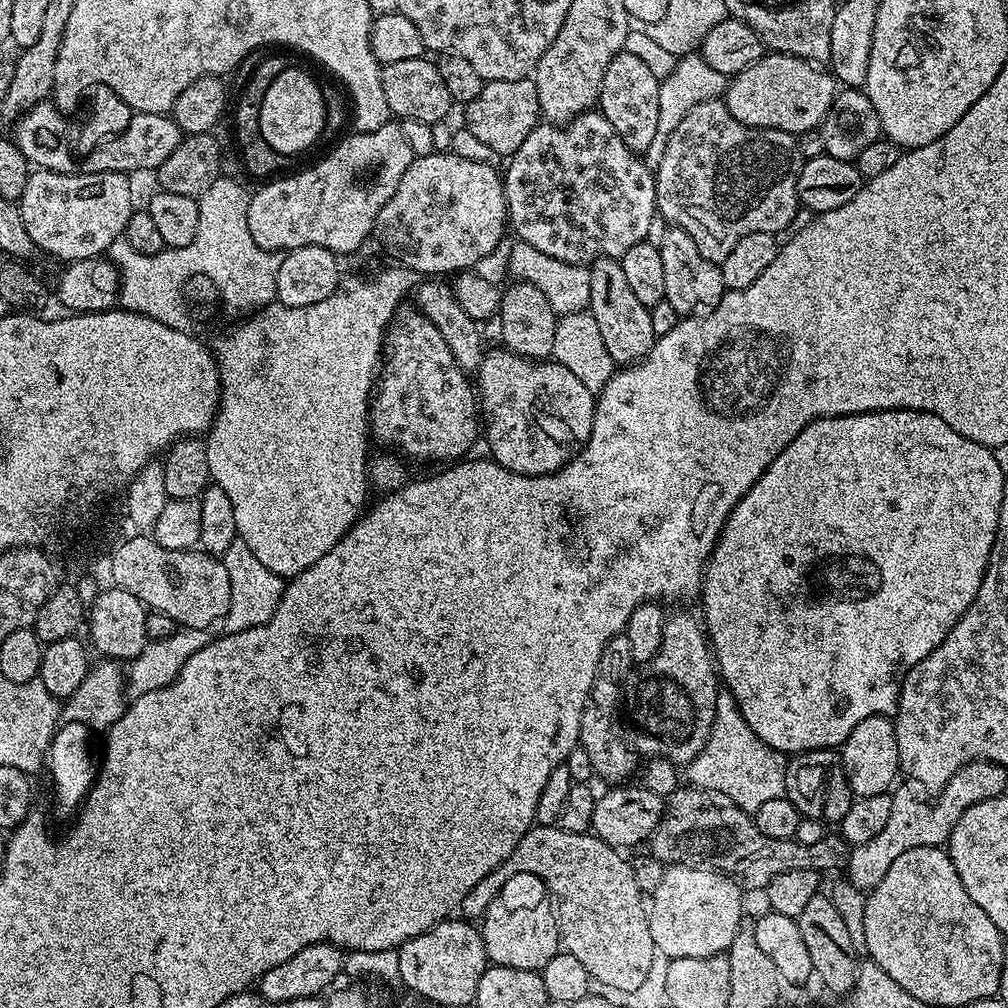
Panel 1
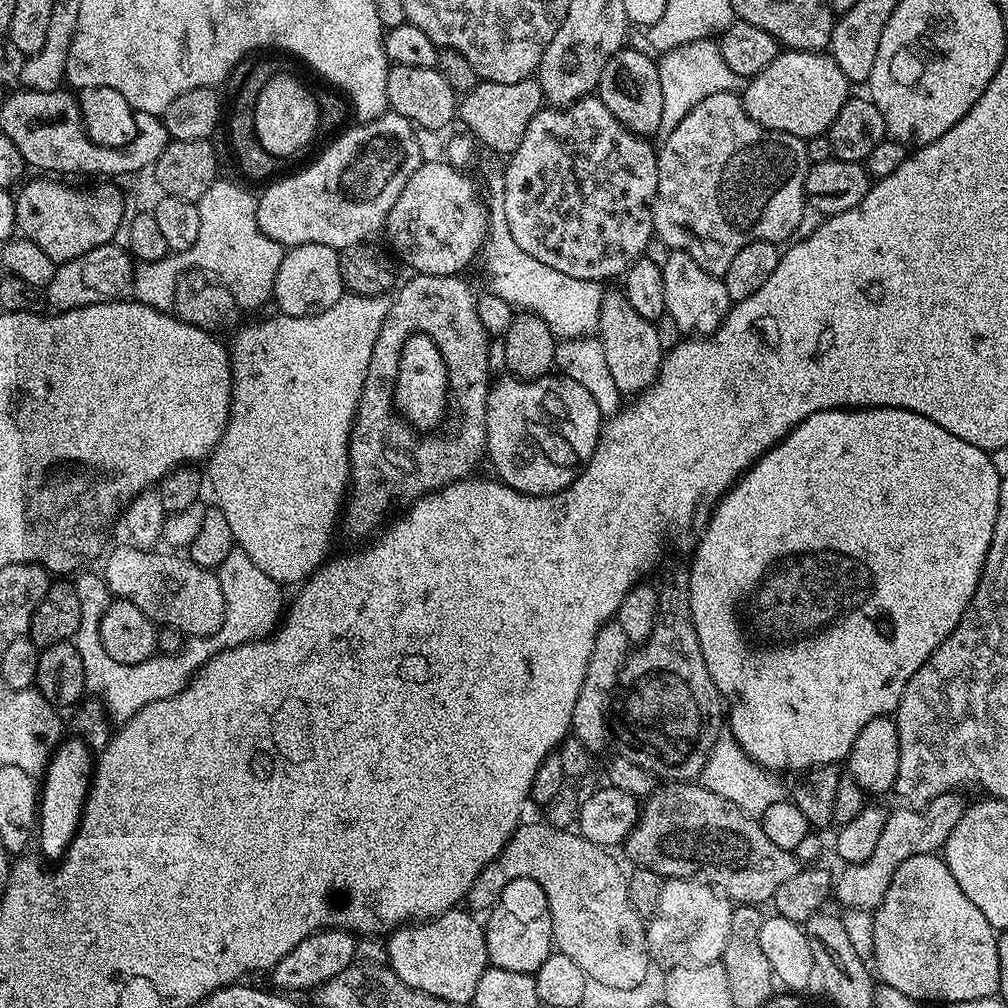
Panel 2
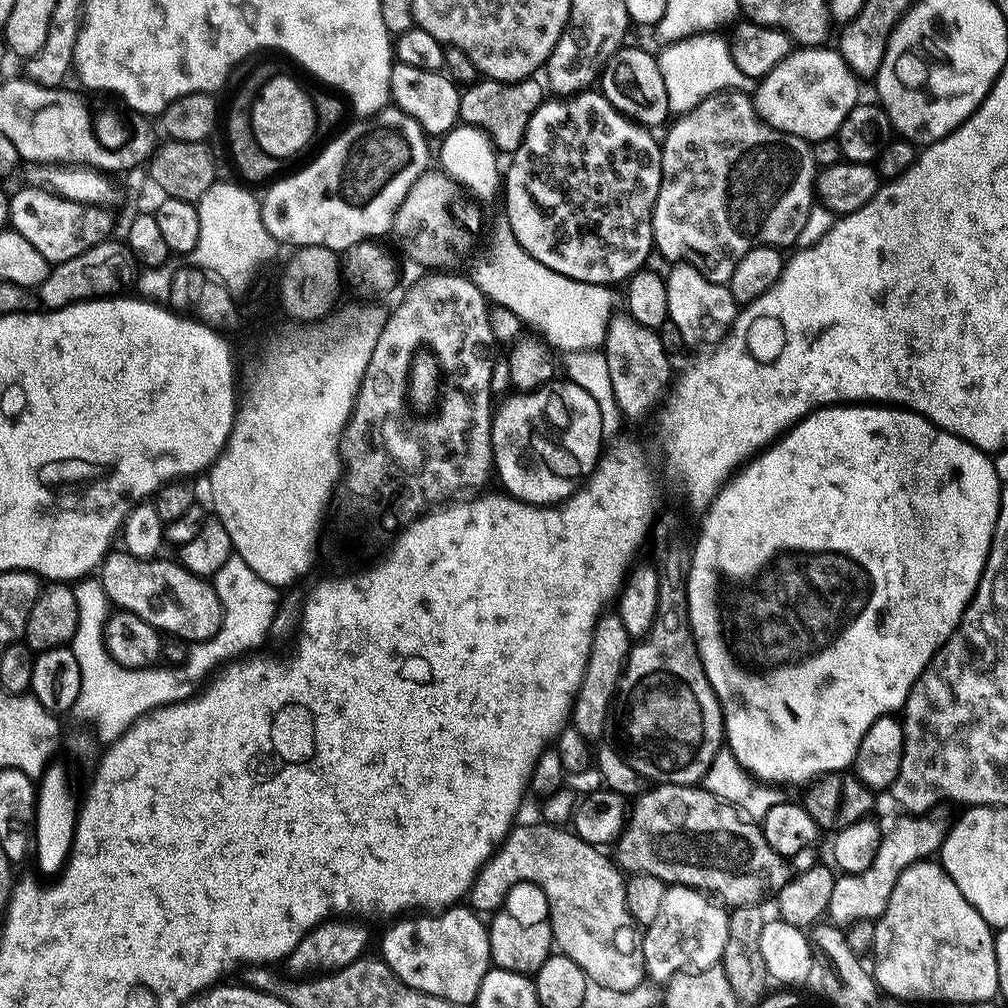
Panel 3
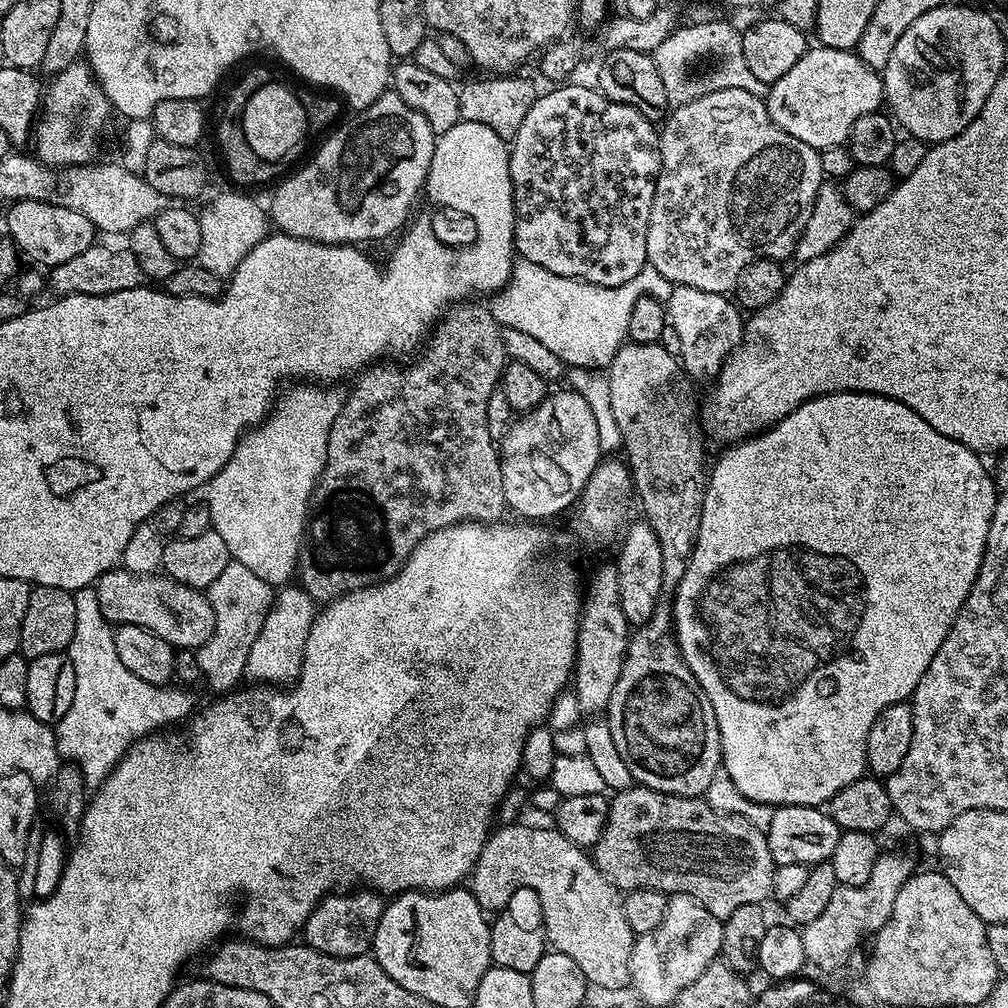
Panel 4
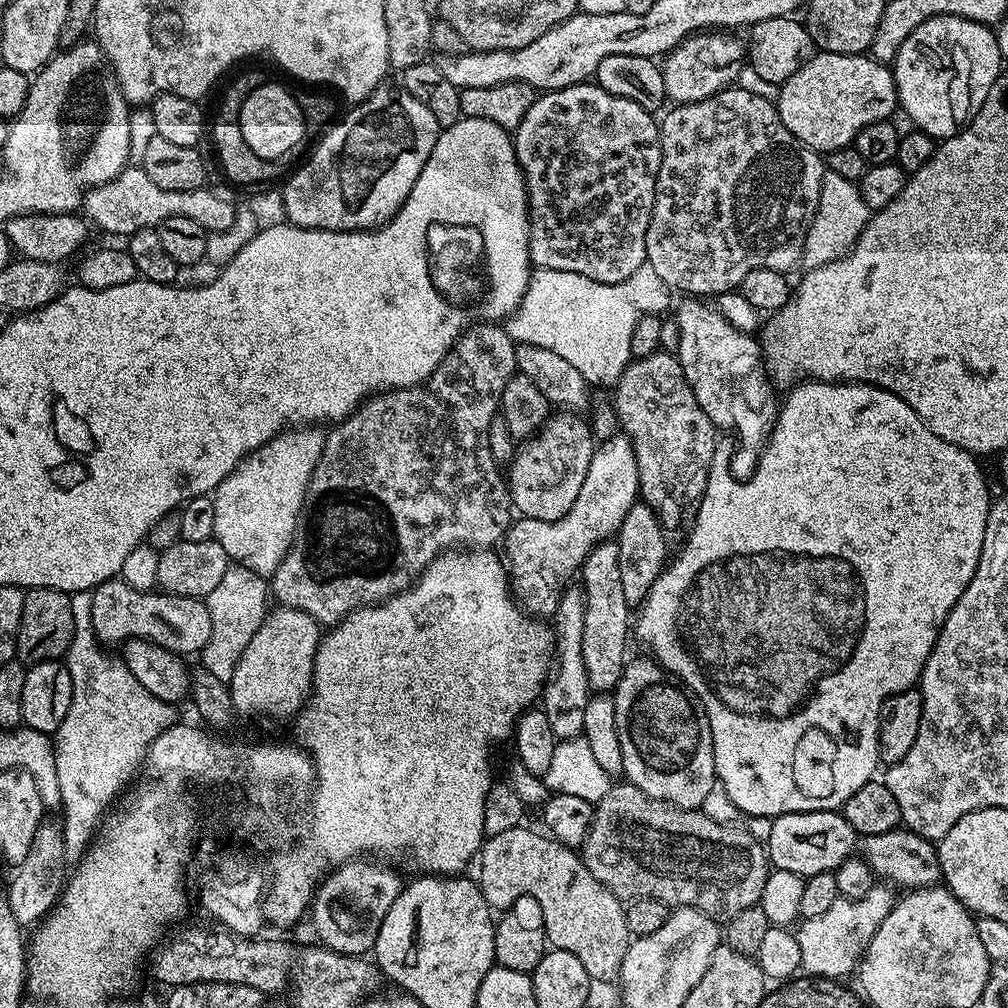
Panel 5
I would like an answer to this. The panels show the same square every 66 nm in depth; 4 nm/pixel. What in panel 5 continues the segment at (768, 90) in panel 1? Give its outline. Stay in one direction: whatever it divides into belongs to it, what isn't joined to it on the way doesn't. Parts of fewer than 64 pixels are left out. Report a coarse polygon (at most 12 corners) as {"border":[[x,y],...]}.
{"border":[[817,51],[779,85],[782,126],[817,154],[898,108],[889,65]]}

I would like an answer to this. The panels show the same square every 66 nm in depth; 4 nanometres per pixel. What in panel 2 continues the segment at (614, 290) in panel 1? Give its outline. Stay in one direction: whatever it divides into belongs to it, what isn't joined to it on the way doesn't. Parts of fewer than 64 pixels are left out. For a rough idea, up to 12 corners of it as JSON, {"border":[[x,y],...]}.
{"border":[[604,292],[598,339],[614,386],[639,394],[660,373],[653,321]]}

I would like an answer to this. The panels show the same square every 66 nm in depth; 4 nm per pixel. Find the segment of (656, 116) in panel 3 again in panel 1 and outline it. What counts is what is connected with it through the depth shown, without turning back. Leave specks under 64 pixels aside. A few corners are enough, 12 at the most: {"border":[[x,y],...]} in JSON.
{"border":[[626,51],[606,66],[598,110],[643,154],[657,131],[660,83]]}

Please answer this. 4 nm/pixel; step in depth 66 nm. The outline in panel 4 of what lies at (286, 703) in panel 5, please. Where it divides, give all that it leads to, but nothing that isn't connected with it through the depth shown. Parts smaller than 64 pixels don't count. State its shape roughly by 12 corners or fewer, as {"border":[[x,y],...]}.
{"border":[[281,587],[254,640],[245,675],[293,683],[316,602]]}

